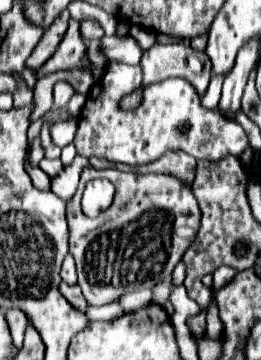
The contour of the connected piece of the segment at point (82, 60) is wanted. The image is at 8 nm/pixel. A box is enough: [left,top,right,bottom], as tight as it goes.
[39,20,91,76]

